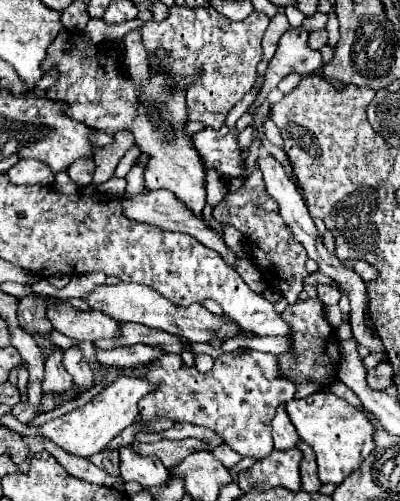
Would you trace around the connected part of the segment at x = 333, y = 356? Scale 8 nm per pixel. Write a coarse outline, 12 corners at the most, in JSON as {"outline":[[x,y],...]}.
{"outline":[[322,302],[286,306],[292,354],[278,356],[294,382],[334,380],[340,352]]}

